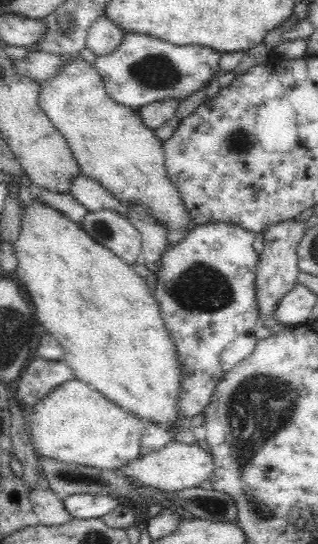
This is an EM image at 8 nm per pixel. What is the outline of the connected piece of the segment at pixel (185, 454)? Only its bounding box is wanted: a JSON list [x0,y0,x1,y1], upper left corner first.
[120,440,214,492]

